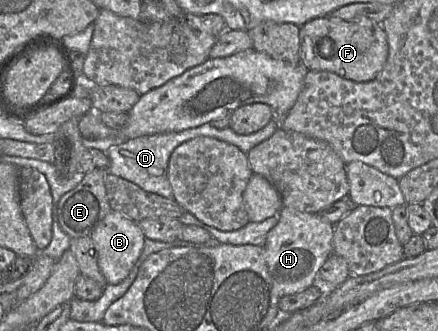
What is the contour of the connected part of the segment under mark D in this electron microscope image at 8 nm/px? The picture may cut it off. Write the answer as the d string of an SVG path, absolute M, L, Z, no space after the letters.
M274 118L261 130L249 135L239 135L230 126L217 129L210 123L206 123L180 132L140 136L112 146L104 152L110 162L107 172L126 179L145 191L156 193L166 198L174 198L168 179L168 163L172 152L180 144L198 136L206 136L234 145L247 154L253 147L270 138L279 127L281 127L281 121L279 122Z

